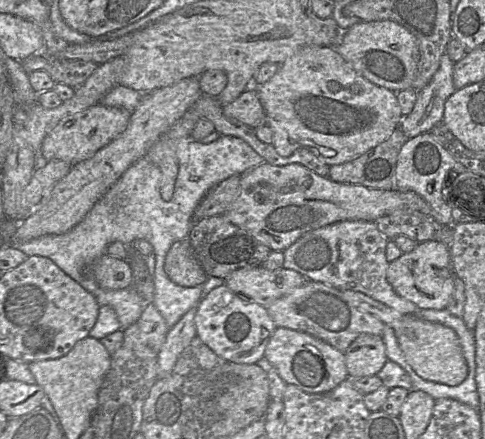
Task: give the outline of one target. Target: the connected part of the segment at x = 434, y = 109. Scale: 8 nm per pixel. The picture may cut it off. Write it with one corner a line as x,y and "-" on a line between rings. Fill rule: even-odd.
443,54
439,68
430,82
417,92
413,110
399,124
399,128
409,139
430,132
442,121
445,102
456,91
453,68
454,63
448,54

